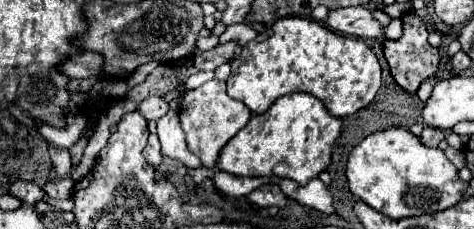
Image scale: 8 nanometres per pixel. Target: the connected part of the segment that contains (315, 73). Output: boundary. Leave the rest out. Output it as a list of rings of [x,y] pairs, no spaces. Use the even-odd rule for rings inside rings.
[[[303,17],[279,19],[271,25],[269,33],[265,29],[253,41],[243,45],[239,55],[231,61],[231,75],[227,79],[227,93],[233,99],[243,101],[253,113],[267,111],[269,105],[285,93],[307,91],[323,99],[335,117],[347,117],[359,111],[361,107],[367,107],[373,101],[379,87],[381,87],[381,67],[375,53],[365,45],[365,41],[339,35],[329,27],[321,25],[319,21]]]

